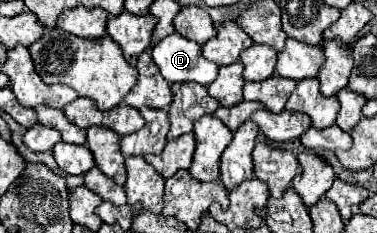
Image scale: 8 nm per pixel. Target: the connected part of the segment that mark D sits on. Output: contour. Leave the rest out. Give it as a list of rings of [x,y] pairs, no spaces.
[[[180,34],[166,36],[152,48],[152,60],[168,84],[198,82],[212,84],[218,76],[218,66],[202,56],[200,46]]]

